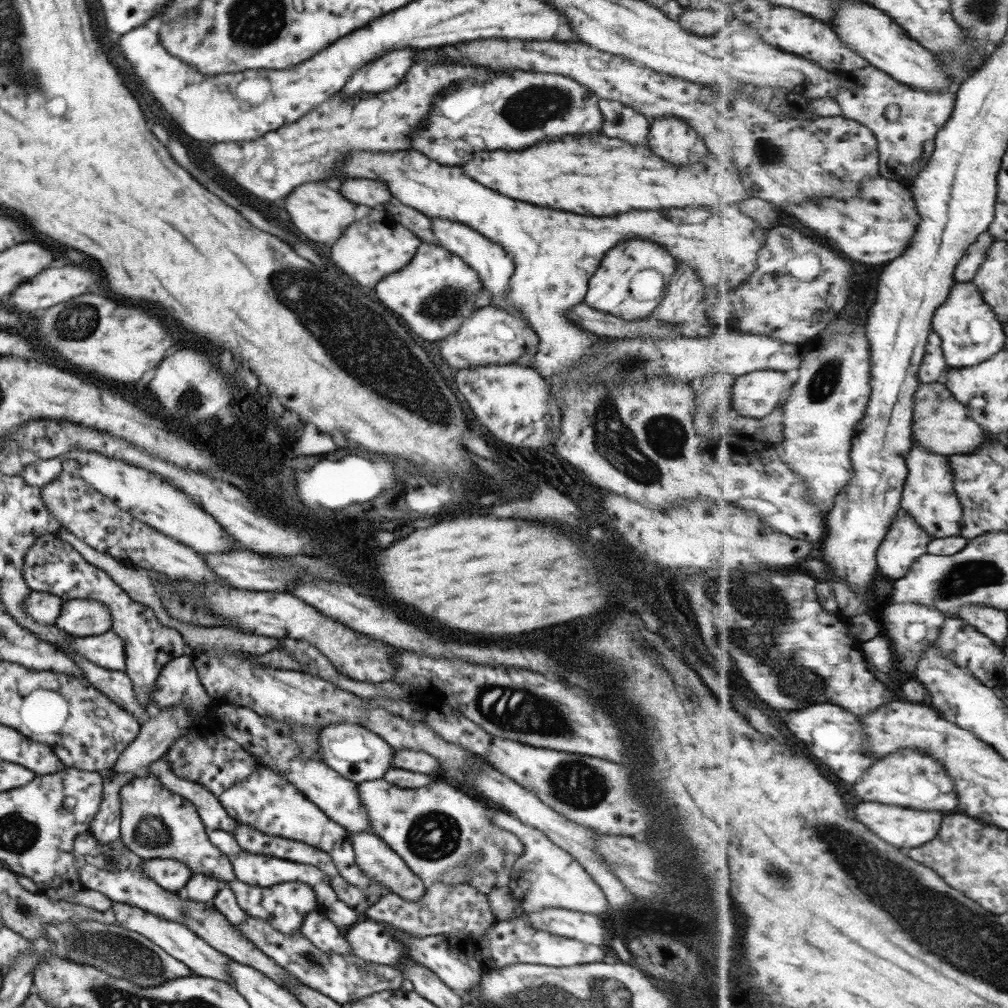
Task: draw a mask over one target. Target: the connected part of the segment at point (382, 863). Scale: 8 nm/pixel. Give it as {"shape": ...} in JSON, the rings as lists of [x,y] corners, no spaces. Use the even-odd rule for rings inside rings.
{"shape":[[[348,833],[348,839],[352,842],[352,850],[355,864],[369,877],[378,883],[385,885],[389,892],[396,894],[403,900],[418,901],[424,893],[425,883],[413,874],[403,860],[394,854],[384,842],[373,833]]]}

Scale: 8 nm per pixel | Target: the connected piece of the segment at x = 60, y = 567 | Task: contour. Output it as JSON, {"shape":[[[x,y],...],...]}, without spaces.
{"shape":[[[55,533],[42,534],[28,549],[23,559],[22,575],[31,591],[47,592],[62,598],[93,598],[102,602],[110,614],[110,631],[114,632],[124,644],[124,672],[132,682],[134,697],[143,710],[153,711],[148,706],[151,691],[154,689],[159,671],[170,661],[185,654],[185,644],[177,627],[161,624],[148,606],[139,604],[115,584],[99,568],[85,562],[81,555]]]}

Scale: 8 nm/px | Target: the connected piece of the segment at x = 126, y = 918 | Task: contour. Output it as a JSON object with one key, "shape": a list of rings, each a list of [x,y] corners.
{"shape":[[[112,901],[110,910],[112,910],[115,920],[121,927],[147,938],[147,940],[159,946],[160,949],[163,949],[169,956],[187,966],[190,971],[195,972],[197,976],[214,978],[233,986],[234,982],[232,982],[232,978],[228,975],[228,964],[232,962],[232,959],[211,948],[202,938],[193,934],[185,925],[161,918],[157,914],[151,914],[122,902]]]}

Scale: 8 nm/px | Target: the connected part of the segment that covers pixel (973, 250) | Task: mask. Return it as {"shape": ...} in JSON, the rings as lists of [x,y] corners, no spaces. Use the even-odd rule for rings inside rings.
{"shape":[[[989,231],[979,235],[978,242],[972,245],[968,250],[966,257],[959,263],[958,269],[955,270],[955,280],[957,283],[972,282],[977,276],[983,264],[987,262],[987,256],[990,248],[995,244],[995,235]]]}

